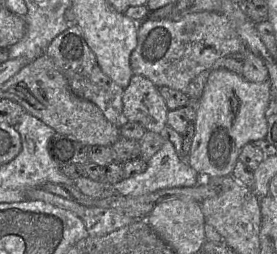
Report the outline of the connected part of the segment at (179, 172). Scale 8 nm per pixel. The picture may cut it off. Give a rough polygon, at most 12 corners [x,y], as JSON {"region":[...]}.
{"region":[[166,140],[143,173],[108,187],[124,196],[192,187],[198,172]]}

